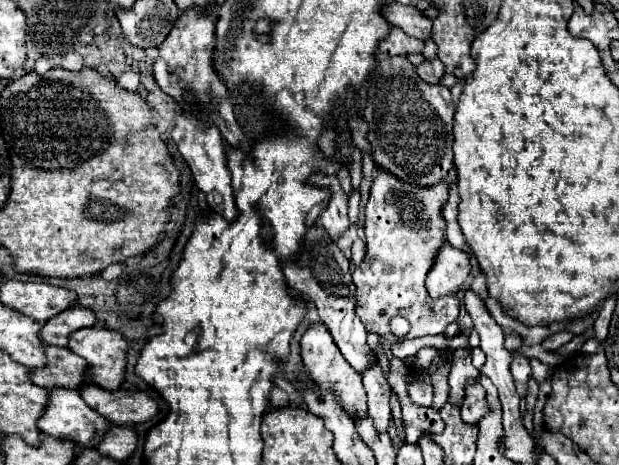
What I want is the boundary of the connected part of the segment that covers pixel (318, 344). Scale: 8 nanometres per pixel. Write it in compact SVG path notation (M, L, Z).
M324 324L310 326L306 330L306 334L302 336L300 346L302 346L304 366L308 368L312 380L316 384L320 384L322 388L330 390L332 396L340 402L340 406L352 416L352 420L358 420L358 418L366 416L366 390L362 386L362 378L360 378L360 374L354 368L350 368L350 364L346 362L346 358L342 356L342 352L334 344L328 328Z

